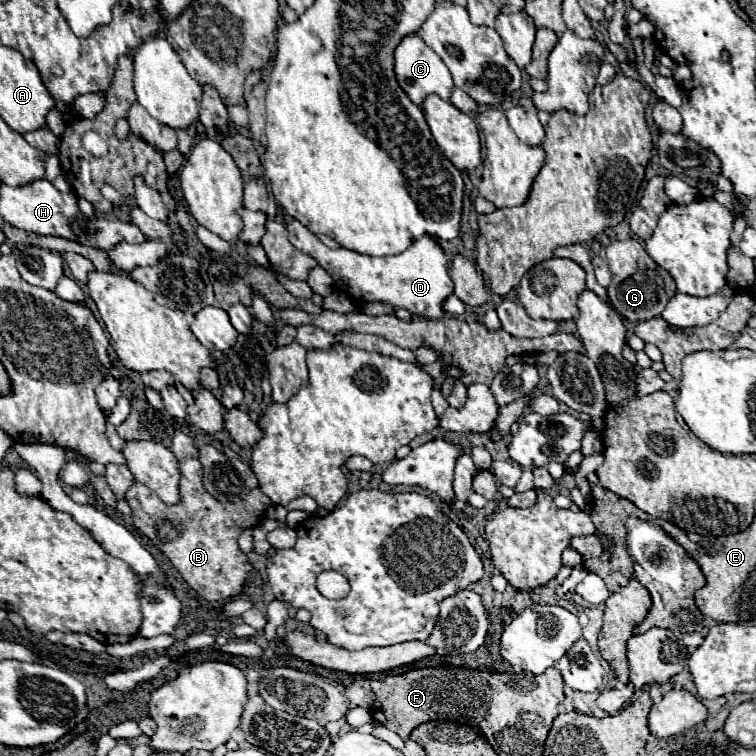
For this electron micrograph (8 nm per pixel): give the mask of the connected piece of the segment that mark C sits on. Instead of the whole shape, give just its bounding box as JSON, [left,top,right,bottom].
[395,35,453,105]

